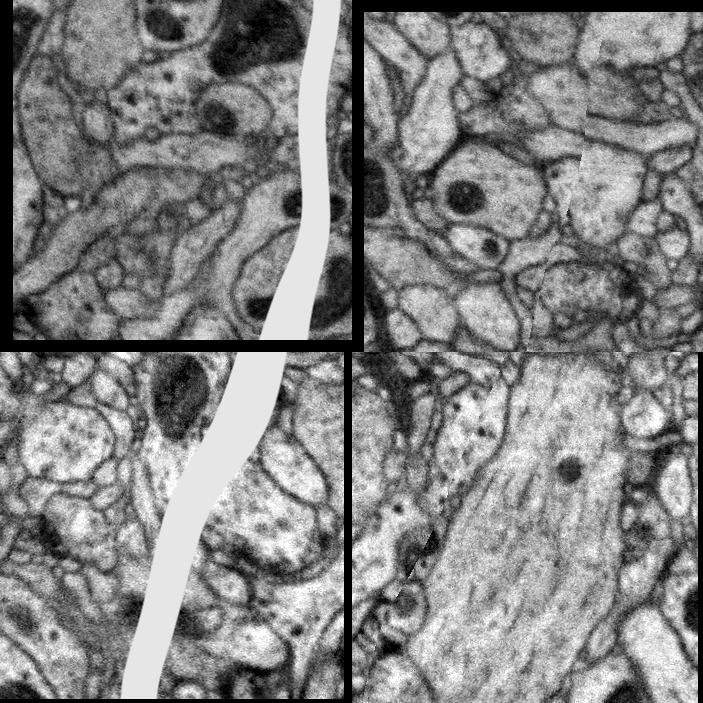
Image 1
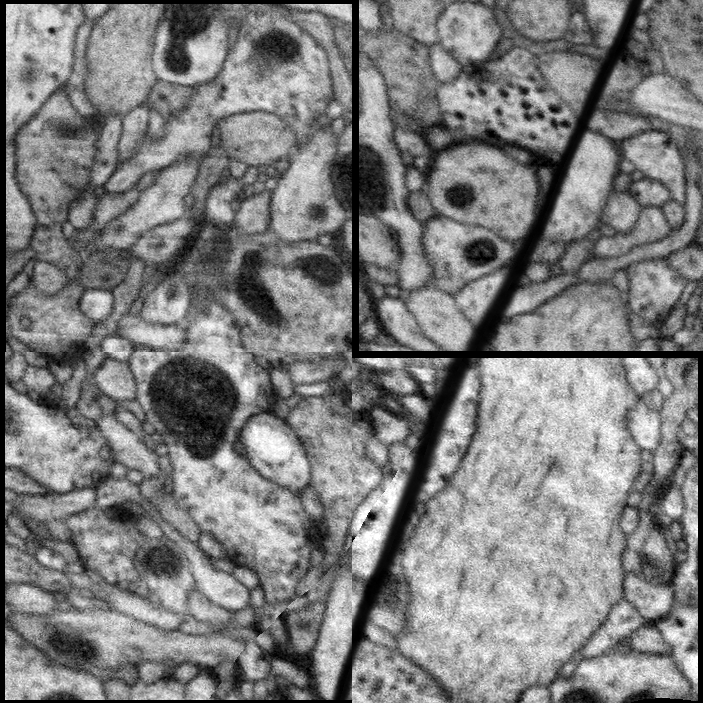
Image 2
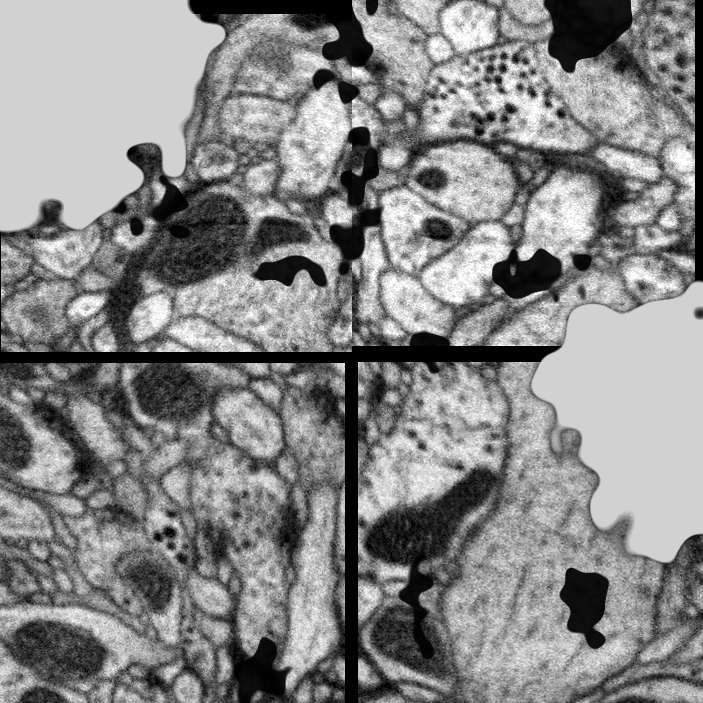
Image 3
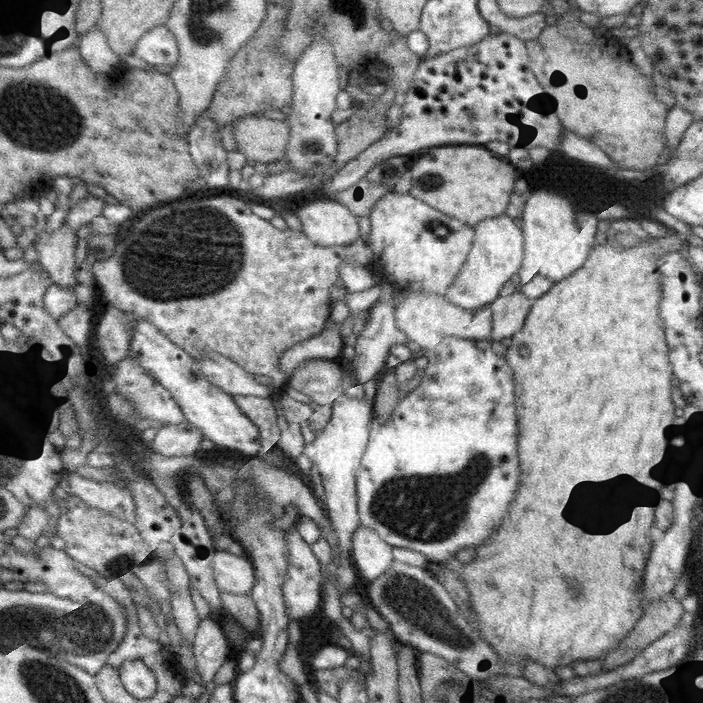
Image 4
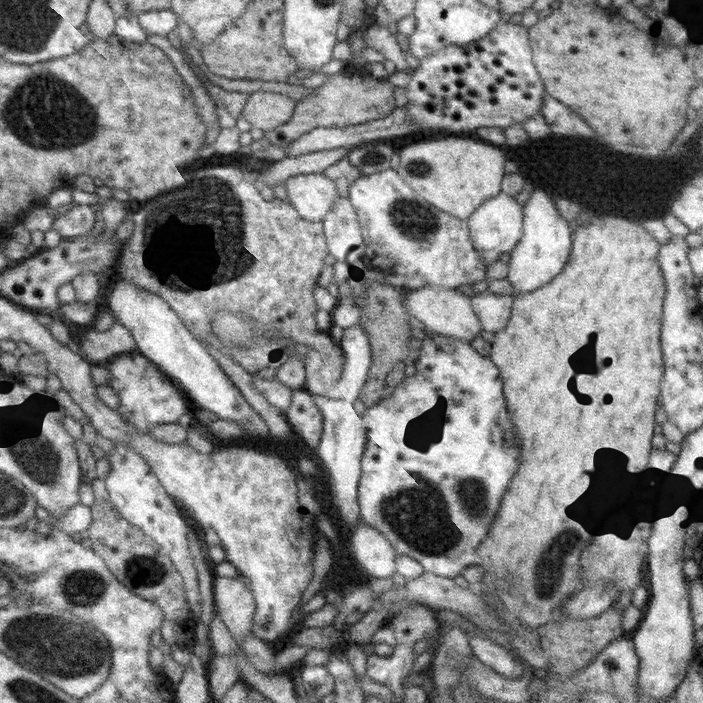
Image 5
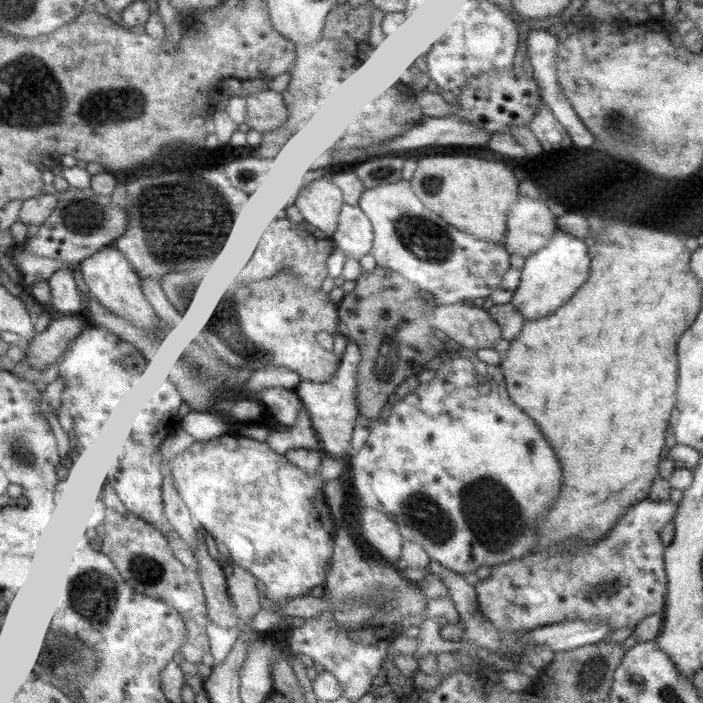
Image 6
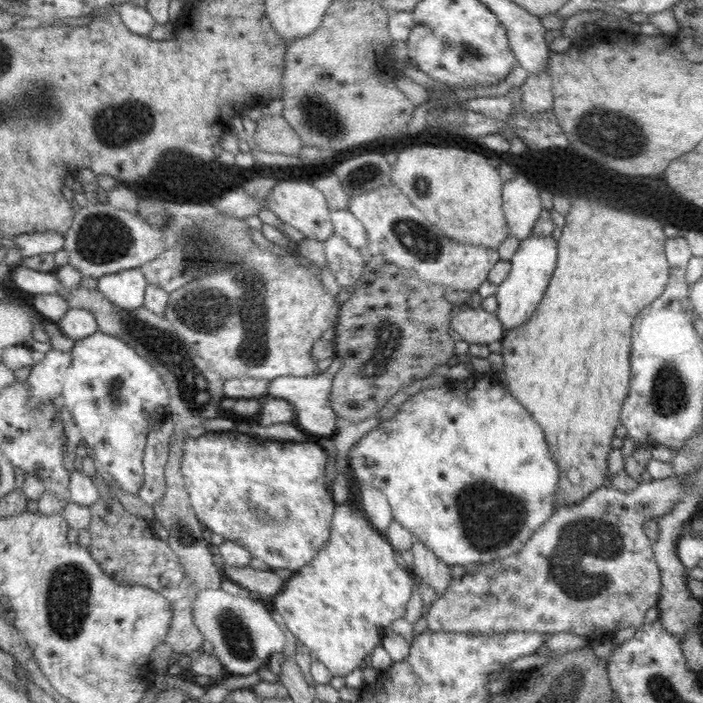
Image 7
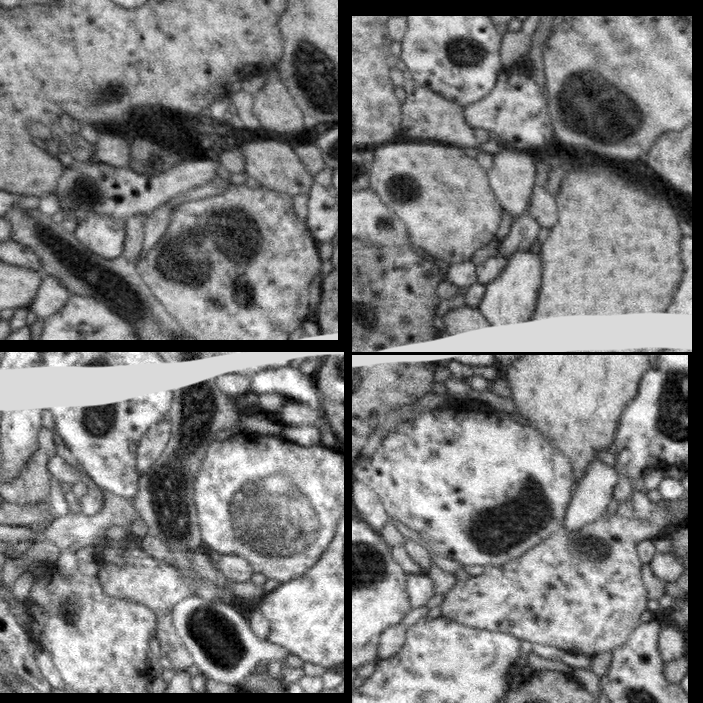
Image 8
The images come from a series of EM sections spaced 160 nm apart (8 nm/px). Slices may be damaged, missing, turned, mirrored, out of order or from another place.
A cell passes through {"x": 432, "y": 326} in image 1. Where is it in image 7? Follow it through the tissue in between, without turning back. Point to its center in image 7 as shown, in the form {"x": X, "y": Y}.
{"x": 476, "y": 326}

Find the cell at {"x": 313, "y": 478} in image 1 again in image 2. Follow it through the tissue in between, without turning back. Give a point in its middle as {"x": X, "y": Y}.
{"x": 274, "y": 452}

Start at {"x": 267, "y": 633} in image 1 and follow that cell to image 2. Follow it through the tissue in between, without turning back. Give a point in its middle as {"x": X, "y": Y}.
{"x": 88, "y": 640}

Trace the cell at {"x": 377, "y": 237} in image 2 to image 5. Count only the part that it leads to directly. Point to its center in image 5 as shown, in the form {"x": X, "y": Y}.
{"x": 313, "y": 195}

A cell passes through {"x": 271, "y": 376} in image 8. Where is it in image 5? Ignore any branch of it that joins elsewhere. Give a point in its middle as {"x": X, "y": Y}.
{"x": 343, "y": 439}

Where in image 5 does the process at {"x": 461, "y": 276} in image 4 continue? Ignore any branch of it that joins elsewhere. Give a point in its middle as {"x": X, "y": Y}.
{"x": 496, "y": 226}

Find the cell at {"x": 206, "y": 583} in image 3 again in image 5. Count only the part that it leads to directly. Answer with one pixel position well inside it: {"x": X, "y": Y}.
{"x": 234, "y": 603}

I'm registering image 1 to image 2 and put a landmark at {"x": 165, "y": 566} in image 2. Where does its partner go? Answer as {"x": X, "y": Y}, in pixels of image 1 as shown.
{"x": 131, "y": 552}

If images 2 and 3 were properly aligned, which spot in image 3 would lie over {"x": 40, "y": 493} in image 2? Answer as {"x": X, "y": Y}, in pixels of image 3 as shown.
{"x": 27, "y": 496}

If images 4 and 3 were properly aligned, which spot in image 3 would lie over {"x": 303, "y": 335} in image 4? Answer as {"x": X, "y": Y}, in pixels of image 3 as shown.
{"x": 311, "y": 320}

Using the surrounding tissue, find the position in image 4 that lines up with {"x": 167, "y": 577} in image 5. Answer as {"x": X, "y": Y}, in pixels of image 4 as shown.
{"x": 165, "y": 557}

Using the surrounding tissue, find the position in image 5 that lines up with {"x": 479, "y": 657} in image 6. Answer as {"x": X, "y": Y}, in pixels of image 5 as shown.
{"x": 471, "y": 656}

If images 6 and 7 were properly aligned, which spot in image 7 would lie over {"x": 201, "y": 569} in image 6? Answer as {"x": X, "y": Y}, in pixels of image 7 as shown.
{"x": 186, "y": 550}

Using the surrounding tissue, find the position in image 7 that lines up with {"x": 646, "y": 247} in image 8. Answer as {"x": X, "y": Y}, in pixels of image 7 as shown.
{"x": 639, "y": 247}

